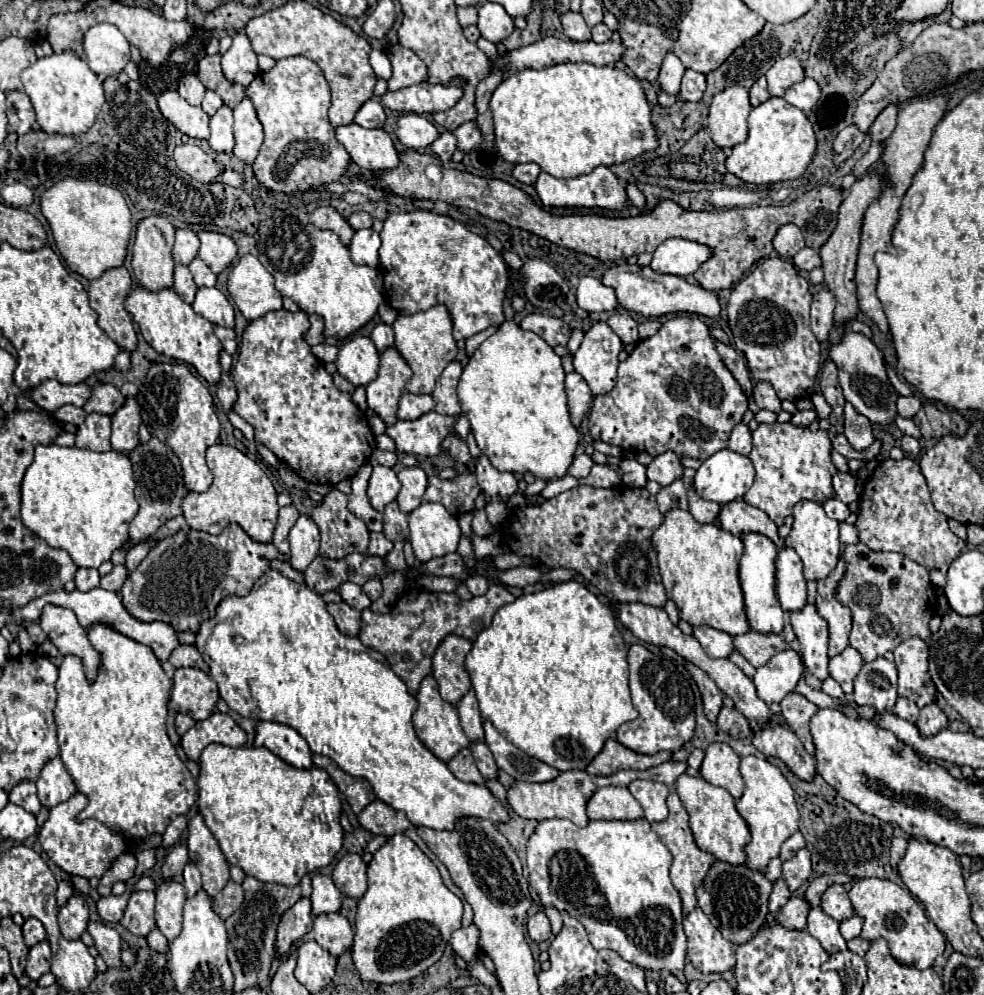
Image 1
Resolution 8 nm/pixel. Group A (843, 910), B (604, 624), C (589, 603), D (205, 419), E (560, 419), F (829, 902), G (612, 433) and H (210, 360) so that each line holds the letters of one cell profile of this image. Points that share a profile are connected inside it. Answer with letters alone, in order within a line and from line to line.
A F
B C
D
E
G
H

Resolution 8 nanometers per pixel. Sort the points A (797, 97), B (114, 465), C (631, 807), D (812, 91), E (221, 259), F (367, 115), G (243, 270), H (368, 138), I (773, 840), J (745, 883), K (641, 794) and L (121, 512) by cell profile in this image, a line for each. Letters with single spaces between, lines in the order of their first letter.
A D
B L
C
E
F
G
H
I
J
K

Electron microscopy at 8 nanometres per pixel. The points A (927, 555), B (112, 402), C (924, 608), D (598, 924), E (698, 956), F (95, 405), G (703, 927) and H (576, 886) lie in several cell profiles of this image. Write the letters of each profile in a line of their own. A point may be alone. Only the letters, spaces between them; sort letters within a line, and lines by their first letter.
A
B F
C
D H
E G

